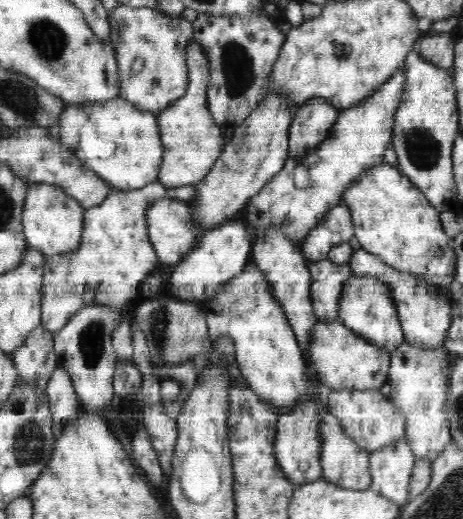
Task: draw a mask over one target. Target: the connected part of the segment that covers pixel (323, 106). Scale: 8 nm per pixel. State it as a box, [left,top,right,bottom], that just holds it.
[288,98,340,159]

